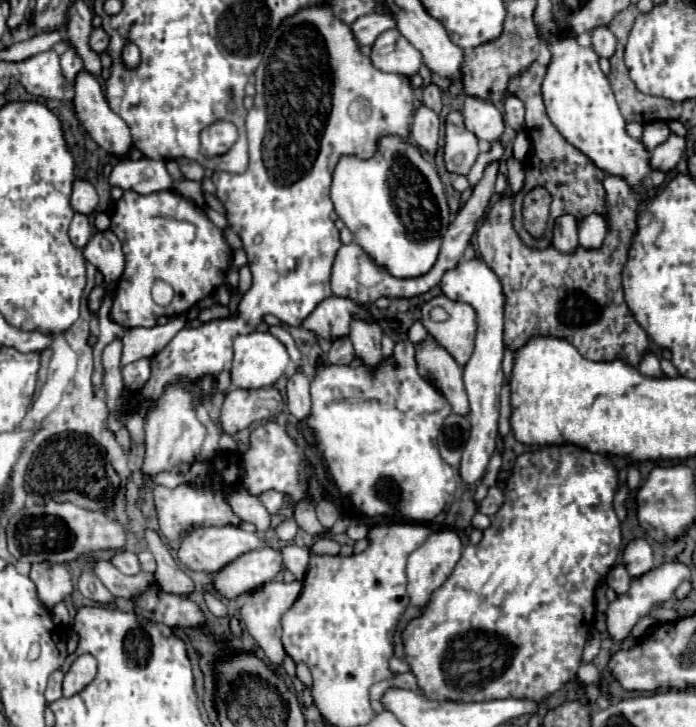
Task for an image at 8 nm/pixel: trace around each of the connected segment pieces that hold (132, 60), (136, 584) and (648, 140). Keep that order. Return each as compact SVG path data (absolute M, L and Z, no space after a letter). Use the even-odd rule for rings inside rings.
M134 44L124 46L124 50L122 50L122 64L126 68L138 68L138 64L140 64L140 50L138 50L138 46L134 46Z
M102 560L94 564L94 574L114 596L126 600L134 600L136 596L142 596L150 586L150 578L154 578L154 574L150 572L138 572L136 576L126 576L120 570L116 570L110 562L102 562Z
M650 122L644 126L644 134L642 134L642 144L646 150L654 150L656 146L664 144L670 138L672 130L666 122Z

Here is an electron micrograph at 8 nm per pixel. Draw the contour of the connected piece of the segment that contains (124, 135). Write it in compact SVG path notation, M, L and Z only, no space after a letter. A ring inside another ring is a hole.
M82 70L82 72L78 72L78 76L74 80L74 92L76 92L74 94L74 110L76 110L76 116L80 118L82 126L88 130L88 134L92 136L92 140L100 148L104 148L110 156L114 156L114 158L124 156L128 152L128 148L132 146L130 130L128 130L126 122L118 114L114 114L110 110L110 106L106 102L106 96L102 92L102 86L98 84L98 80L90 72Z

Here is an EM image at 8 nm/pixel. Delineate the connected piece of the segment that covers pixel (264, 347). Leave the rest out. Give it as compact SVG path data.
M252 332L244 336L234 338L234 362L232 362L232 384L244 390L258 390L258 388L268 388L272 386L288 368L290 356L284 348L284 344L274 338L270 332Z

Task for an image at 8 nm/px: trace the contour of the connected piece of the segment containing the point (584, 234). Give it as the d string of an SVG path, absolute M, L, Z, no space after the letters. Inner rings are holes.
M600 214L586 216L580 224L580 246L586 250L596 250L602 246L606 236L604 218Z

